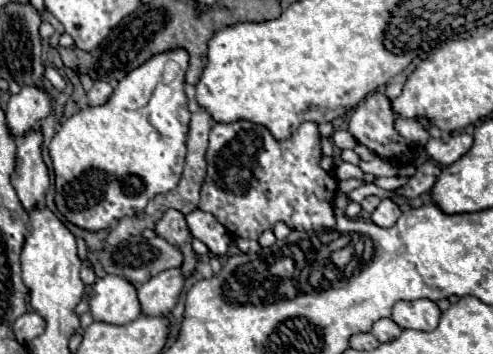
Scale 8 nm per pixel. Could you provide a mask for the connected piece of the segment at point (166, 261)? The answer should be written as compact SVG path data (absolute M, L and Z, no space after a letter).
M133 236L131 240L125 240L123 244L119 244L115 248L113 246L103 248L99 252L99 260L107 274L123 274L123 278L131 280L133 284L143 284L157 272L163 272L169 268L179 268L183 264L183 252L159 236L151 238L151 240L145 240L143 236Z

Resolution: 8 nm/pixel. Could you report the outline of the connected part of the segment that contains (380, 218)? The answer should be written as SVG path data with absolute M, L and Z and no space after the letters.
M385 198L385 200L381 200L381 204L371 214L371 220L373 220L373 224L377 224L381 228L391 228L399 216L401 216L399 206L393 200Z

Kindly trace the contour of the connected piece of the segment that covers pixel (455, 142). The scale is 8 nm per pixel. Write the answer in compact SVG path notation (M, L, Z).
M457 132L447 138L429 138L429 142L425 144L425 152L437 164L449 166L455 160L459 160L471 148L471 144L473 144L473 138L469 134Z

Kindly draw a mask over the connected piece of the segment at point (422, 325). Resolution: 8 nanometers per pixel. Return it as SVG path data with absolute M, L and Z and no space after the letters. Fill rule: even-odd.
M431 300L397 302L393 306L391 318L401 328L413 328L413 330L421 330L421 332L431 332L439 324L441 310Z

